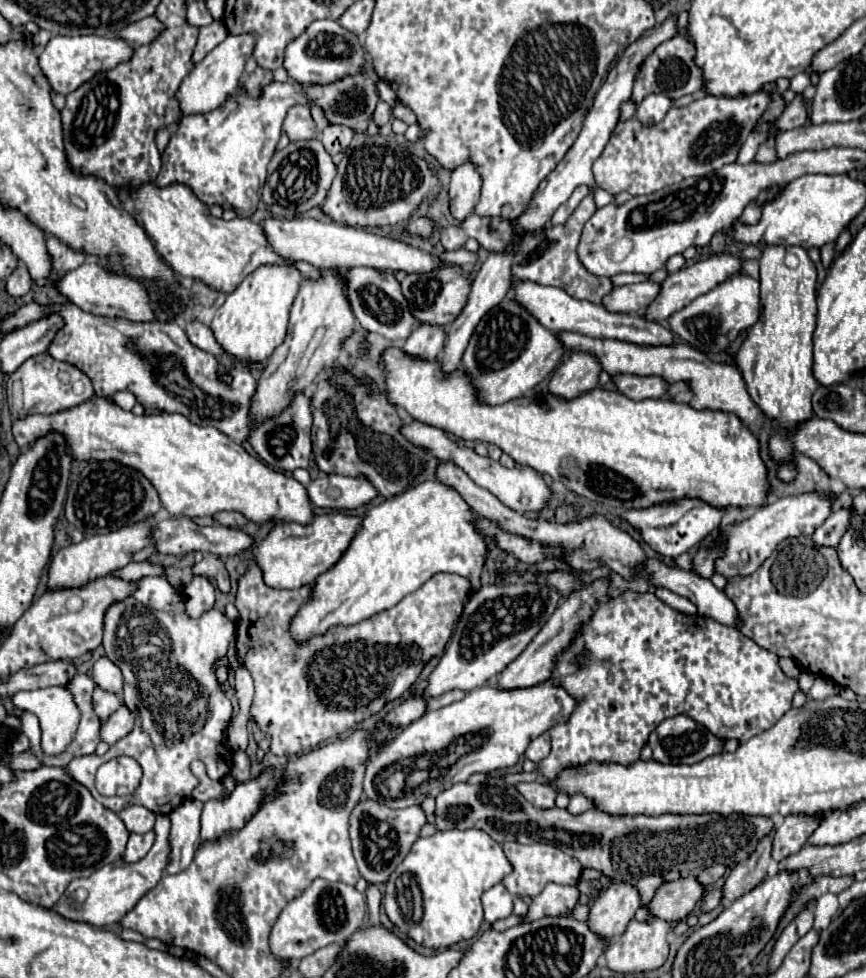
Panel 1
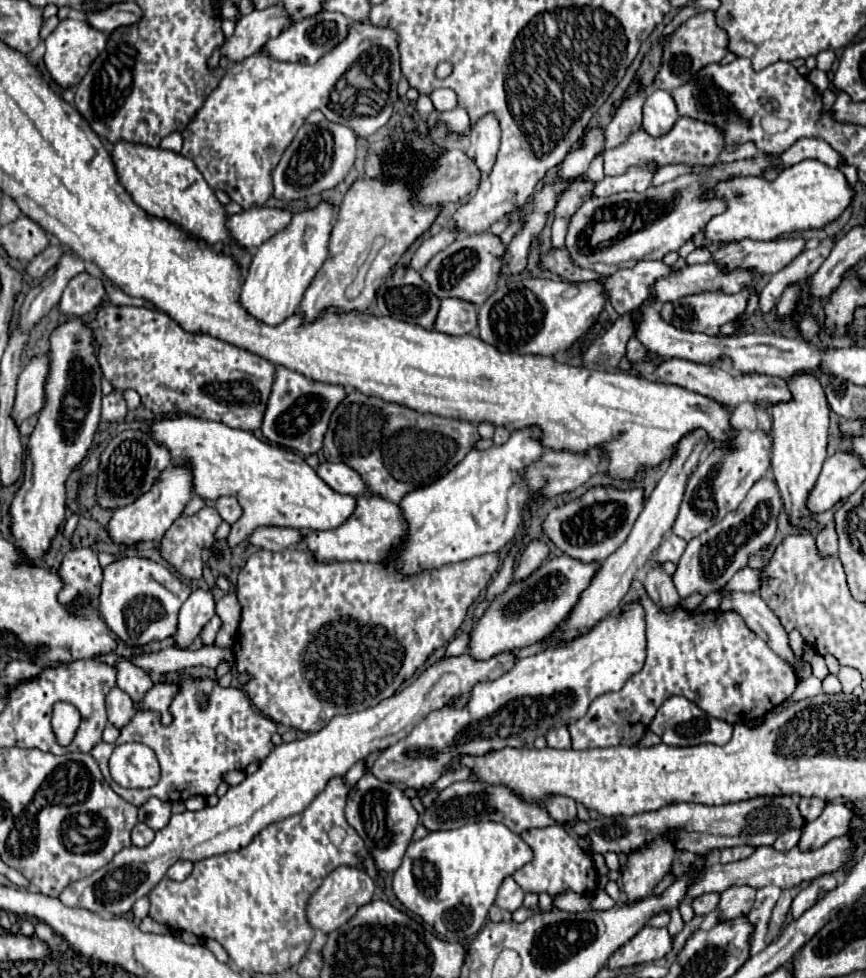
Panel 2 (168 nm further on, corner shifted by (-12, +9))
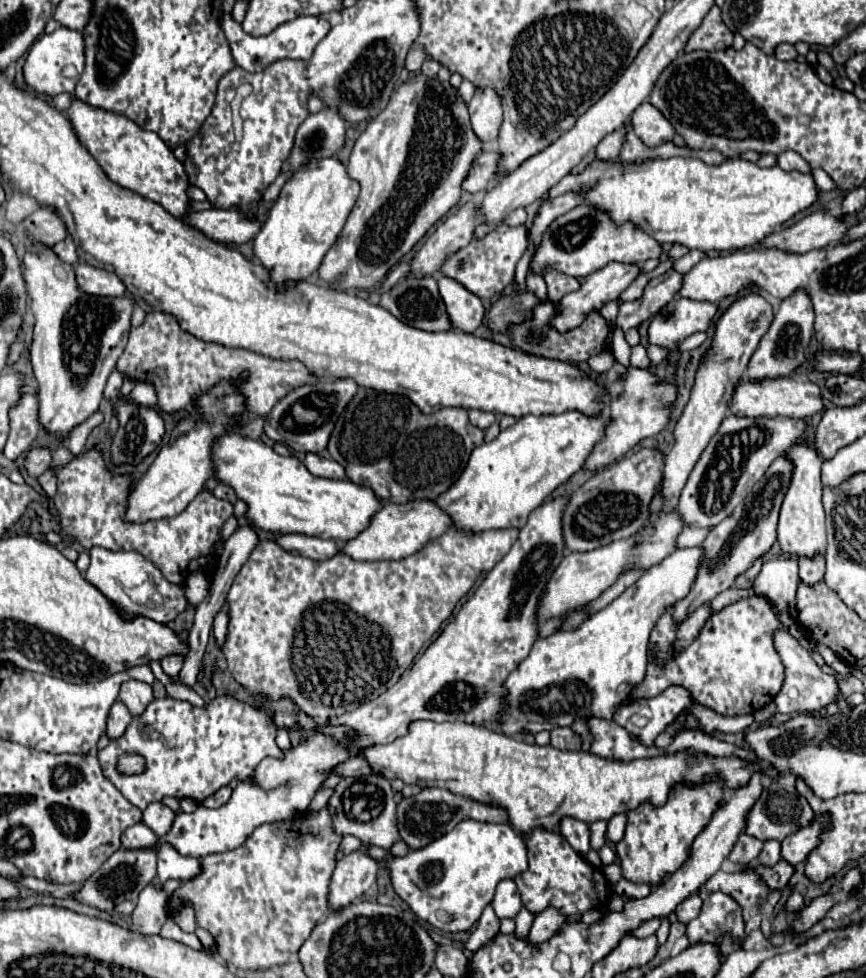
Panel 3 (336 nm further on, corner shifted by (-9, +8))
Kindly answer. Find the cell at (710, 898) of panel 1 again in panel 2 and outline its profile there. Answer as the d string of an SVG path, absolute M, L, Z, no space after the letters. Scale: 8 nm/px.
M718 893L700 895L700 897L692 899L692 909L694 909L696 915L708 915L708 913L712 913L718 907L718 899L720 899Z

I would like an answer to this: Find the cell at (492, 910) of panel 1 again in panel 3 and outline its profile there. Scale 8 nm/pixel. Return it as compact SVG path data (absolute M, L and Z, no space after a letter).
M501 880L497 890L495 890L495 898L491 902L495 914L499 918L515 918L521 910L521 896L517 892L517 886L513 880Z

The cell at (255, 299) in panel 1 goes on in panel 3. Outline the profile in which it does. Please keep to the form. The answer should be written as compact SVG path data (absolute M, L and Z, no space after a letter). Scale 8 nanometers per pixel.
M335 156L323 158L319 162L313 160L305 168L293 174L293 178L283 186L281 196L269 210L269 218L265 220L261 232L253 240L253 254L269 270L275 292L285 292L289 288L287 282L303 282L317 272L325 252L335 244L339 232L343 230L357 194L359 194L359 186L347 176L347 168Z

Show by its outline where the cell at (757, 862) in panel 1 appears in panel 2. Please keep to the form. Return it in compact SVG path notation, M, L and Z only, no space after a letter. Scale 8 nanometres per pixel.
M730 887L720 893L720 917L718 921L730 921L742 915L748 915L748 911L754 905L756 889L754 887Z

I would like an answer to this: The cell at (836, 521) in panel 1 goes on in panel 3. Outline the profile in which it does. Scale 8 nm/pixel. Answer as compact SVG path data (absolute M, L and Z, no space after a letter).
M803 556L799 560L799 578L805 584L815 584L823 578L825 574L825 556L813 556L813 560L809 560L809 556Z

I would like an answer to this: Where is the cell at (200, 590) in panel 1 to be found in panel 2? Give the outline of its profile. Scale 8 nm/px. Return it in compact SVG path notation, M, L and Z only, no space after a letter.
M196 589L186 603L180 609L178 615L178 631L176 631L176 647L188 649L190 643L196 639L196 635L202 631L202 627L212 619L214 615L214 597L210 591Z

